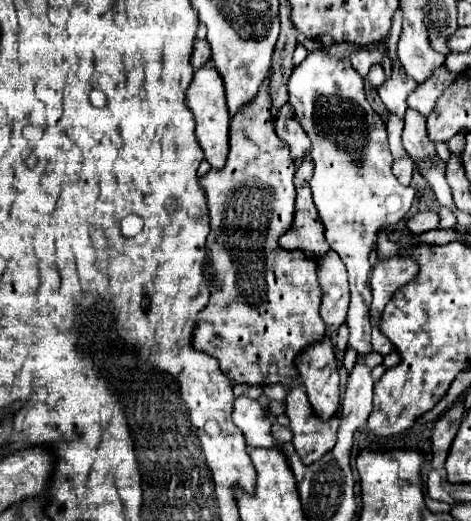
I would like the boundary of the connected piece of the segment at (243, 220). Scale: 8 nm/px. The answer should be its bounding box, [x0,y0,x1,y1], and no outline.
[193,79,337,463]

